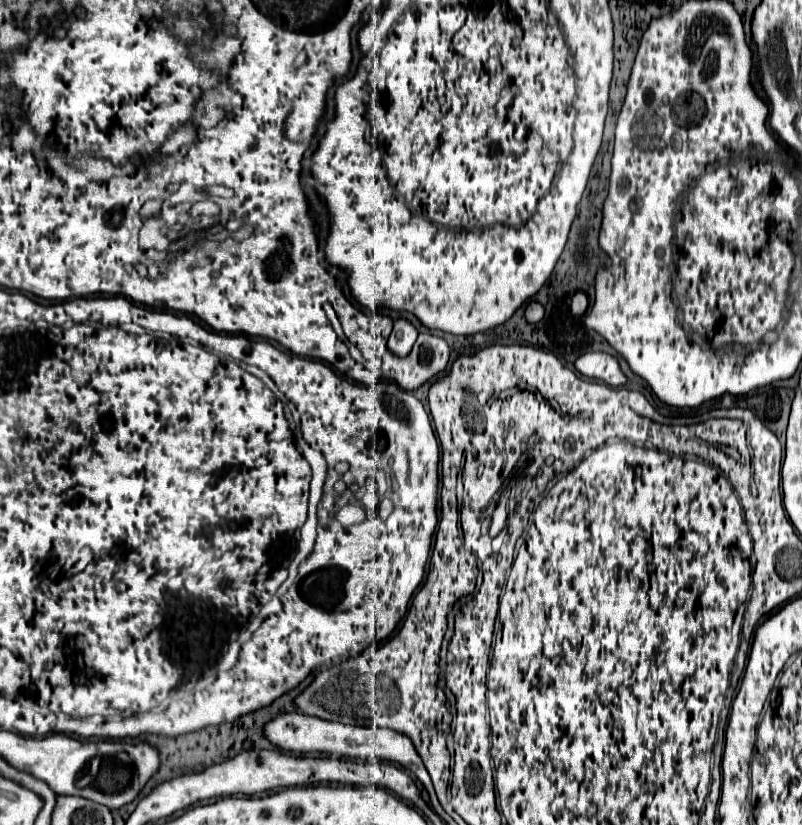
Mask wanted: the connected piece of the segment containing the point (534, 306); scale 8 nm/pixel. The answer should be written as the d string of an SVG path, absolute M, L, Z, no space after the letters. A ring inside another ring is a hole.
M530 302L530 304L526 306L526 310L524 310L526 322L538 322L542 316L544 316L544 308L542 308L542 304L538 304L538 302Z

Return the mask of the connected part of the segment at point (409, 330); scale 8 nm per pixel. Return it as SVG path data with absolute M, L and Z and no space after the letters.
M398 318L394 322L394 330L388 338L390 352L394 352L396 356L406 356L412 350L416 336L418 336L418 330L406 318Z

